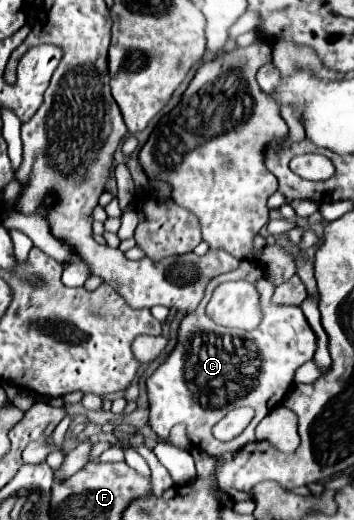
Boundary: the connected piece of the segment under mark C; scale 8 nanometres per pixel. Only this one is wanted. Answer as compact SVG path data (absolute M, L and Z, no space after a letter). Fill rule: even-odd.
M242 260L234 272L220 274L210 280L198 308L182 318L178 328L178 344L164 360L164 364L160 364L146 380L150 404L148 424L158 434L158 438L166 440L172 426L186 424L192 444L214 458L230 450L240 450L248 442L256 440L254 428L272 408L282 404L284 396L292 388L296 368L312 360L316 352L316 334L312 332L302 310L298 306L272 306L272 294L274 286L264 276L262 266L250 260ZM226 280L248 280L260 292L262 322L252 332L222 328L212 320L206 320L204 308L212 296L212 290ZM238 406L254 408L254 420L234 440L216 440L212 436L212 426L224 418L226 412Z

